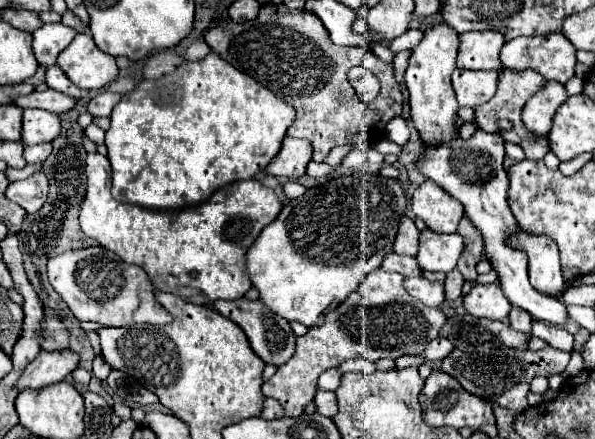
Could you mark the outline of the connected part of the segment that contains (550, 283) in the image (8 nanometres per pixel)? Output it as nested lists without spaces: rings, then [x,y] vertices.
[[[519,227],[507,237],[507,245],[525,251],[529,259],[529,281],[535,289],[555,297],[565,291],[565,281],[559,265],[559,249],[551,237],[525,233],[525,229]]]

